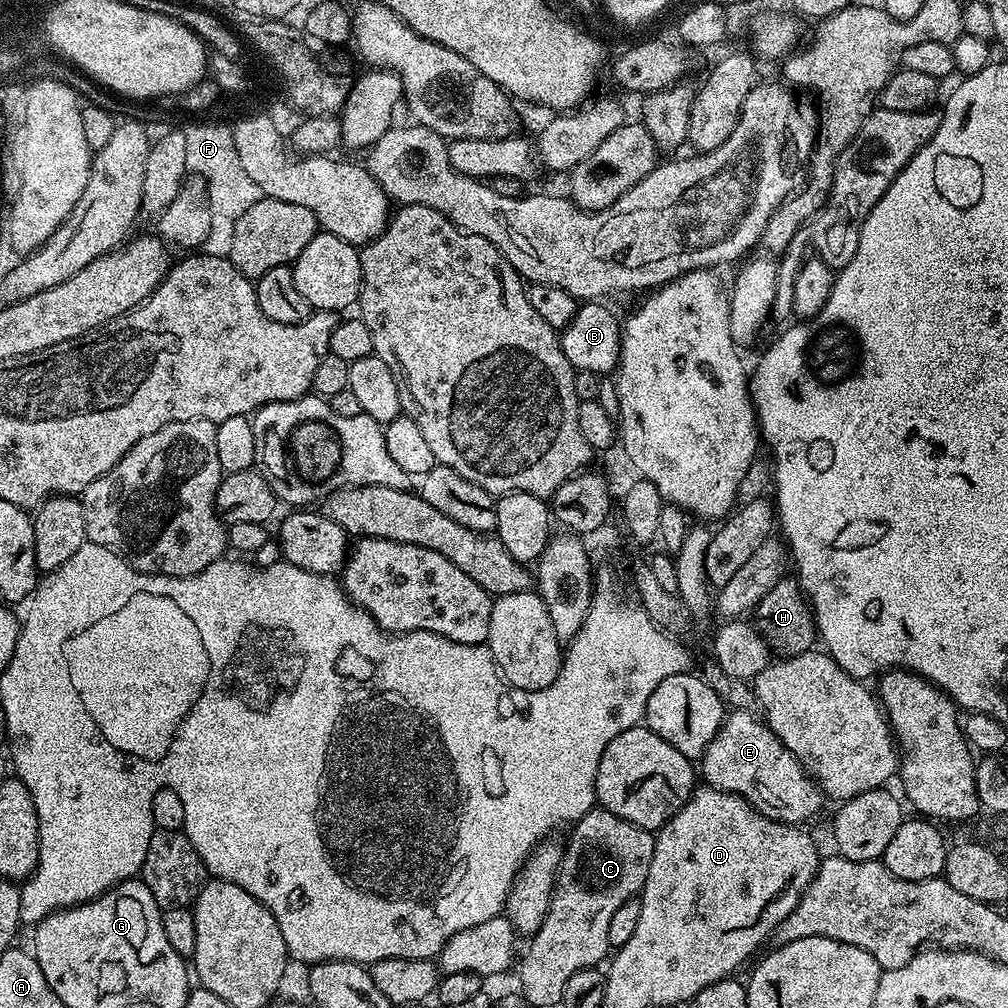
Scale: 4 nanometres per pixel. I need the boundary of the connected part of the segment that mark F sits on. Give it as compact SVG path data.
M202 122L186 126L183 132L188 171L204 181L206 207L210 212L209 236L202 245L203 253L212 257L228 257L233 249L234 226L237 225L239 218L242 218L242 214L250 210L255 202L264 198L263 192L261 187L242 170L229 125Z

